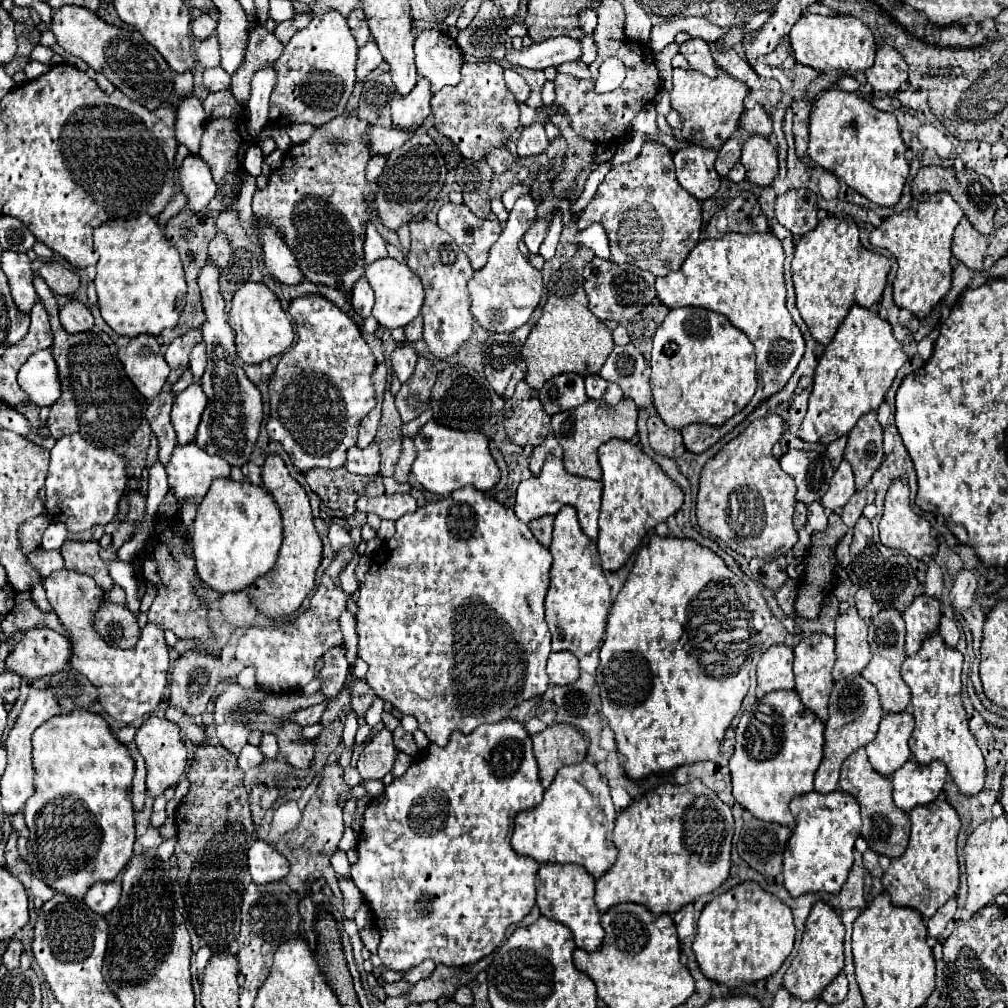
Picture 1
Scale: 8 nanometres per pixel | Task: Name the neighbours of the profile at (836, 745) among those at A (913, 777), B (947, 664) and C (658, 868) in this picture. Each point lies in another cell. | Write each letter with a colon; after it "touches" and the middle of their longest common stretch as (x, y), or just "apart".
A: apart
B: apart
C: apart

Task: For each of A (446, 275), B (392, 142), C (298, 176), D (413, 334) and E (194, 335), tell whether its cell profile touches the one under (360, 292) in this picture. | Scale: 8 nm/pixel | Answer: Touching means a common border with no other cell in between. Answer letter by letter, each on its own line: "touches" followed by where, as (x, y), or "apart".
A: apart
B: apart
C: touches (356, 282)
D: apart
E: apart

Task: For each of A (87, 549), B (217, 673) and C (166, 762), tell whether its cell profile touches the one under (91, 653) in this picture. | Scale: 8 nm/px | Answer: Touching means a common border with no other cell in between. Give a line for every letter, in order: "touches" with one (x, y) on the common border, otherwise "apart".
A: touches (89, 576)
B: touches (167, 677)
C: touches (143, 720)

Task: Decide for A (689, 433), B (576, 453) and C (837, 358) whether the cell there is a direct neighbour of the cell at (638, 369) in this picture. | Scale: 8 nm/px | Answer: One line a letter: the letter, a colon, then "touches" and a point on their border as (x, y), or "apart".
A: apart
B: touches (632, 402)
C: apart

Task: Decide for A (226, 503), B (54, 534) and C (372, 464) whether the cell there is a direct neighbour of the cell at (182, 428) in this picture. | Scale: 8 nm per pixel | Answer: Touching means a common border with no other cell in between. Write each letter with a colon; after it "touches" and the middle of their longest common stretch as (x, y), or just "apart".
A: apart
B: apart
C: apart

